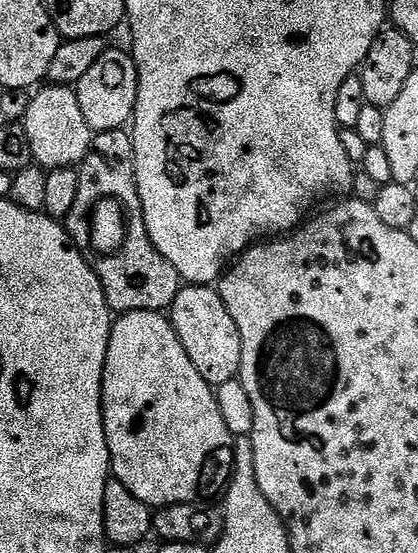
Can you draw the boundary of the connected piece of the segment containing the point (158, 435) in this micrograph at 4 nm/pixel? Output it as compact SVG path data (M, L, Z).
M128 311L113 320L108 341L108 357L102 374L102 416L113 478L119 479L133 495L140 497L140 501L147 503L151 509L171 507L177 503L198 503L201 495L221 496L225 492L230 482L230 474L234 472L235 436L230 434L228 425L224 425L224 417L220 417L215 388L206 383L200 373L196 373L192 357L184 353L184 345L180 345L180 337L174 332L174 327L165 314L157 311Z

